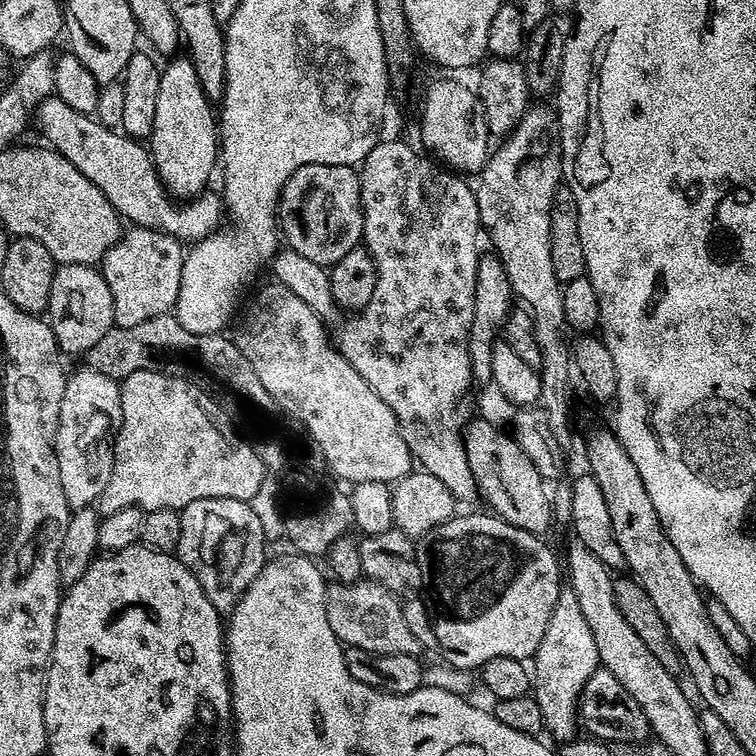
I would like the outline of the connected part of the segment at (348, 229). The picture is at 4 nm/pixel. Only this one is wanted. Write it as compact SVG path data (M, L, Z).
M303 164L284 183L278 205L278 228L288 239L287 247L310 258L310 262L331 266L361 243L364 234L364 207L360 197L360 173L351 164Z

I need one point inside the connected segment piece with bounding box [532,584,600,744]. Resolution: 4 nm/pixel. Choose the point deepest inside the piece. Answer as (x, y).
(568, 654)

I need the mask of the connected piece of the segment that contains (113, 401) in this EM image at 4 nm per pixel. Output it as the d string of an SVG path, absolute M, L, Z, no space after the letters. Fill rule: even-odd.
M89 368L72 373L65 379L62 405L59 406L58 430L55 432L55 456L58 466L59 485L71 509L93 505L109 481L113 469L112 437L120 421L119 383L111 376Z

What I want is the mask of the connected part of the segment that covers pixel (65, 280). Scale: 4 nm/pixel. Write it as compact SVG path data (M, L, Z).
M61 264L54 274L54 282L50 282L48 310L46 319L52 325L52 333L56 336L59 351L80 352L86 354L115 325L114 298L110 298L110 286L106 286L106 278L99 267L91 264Z

